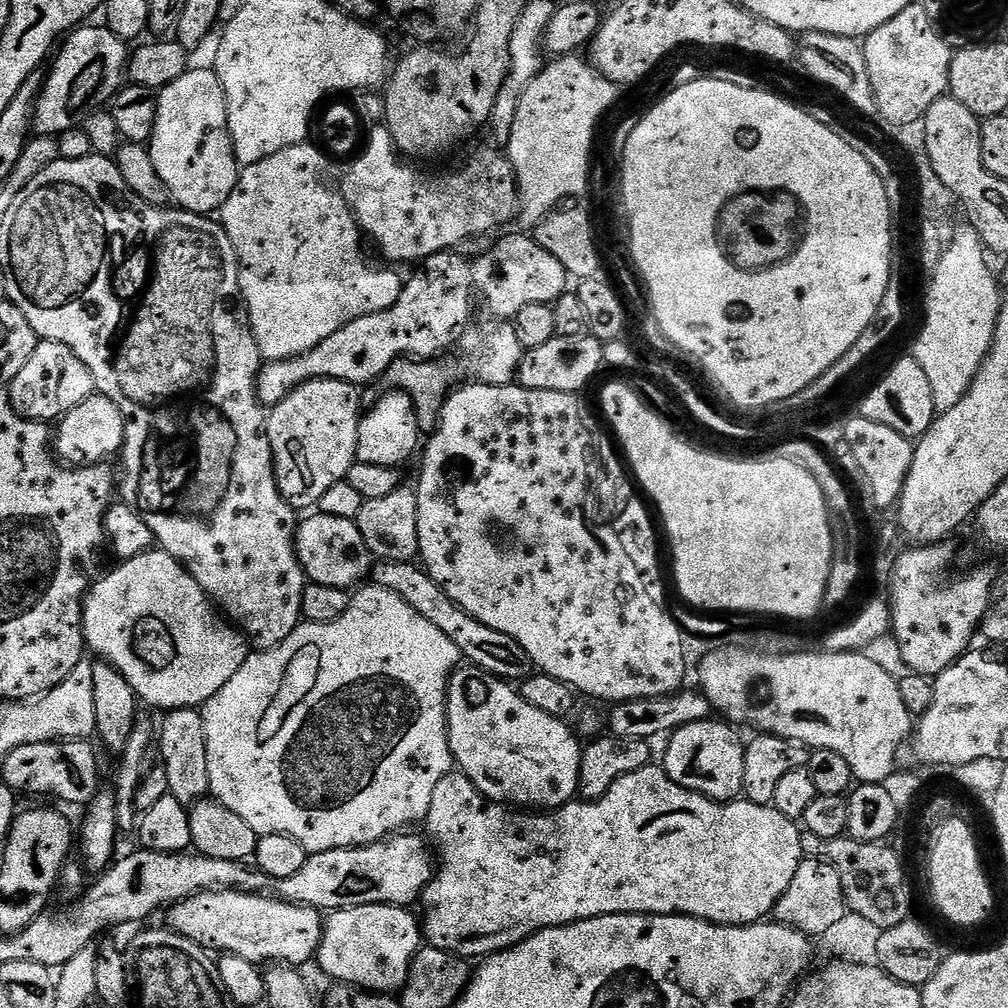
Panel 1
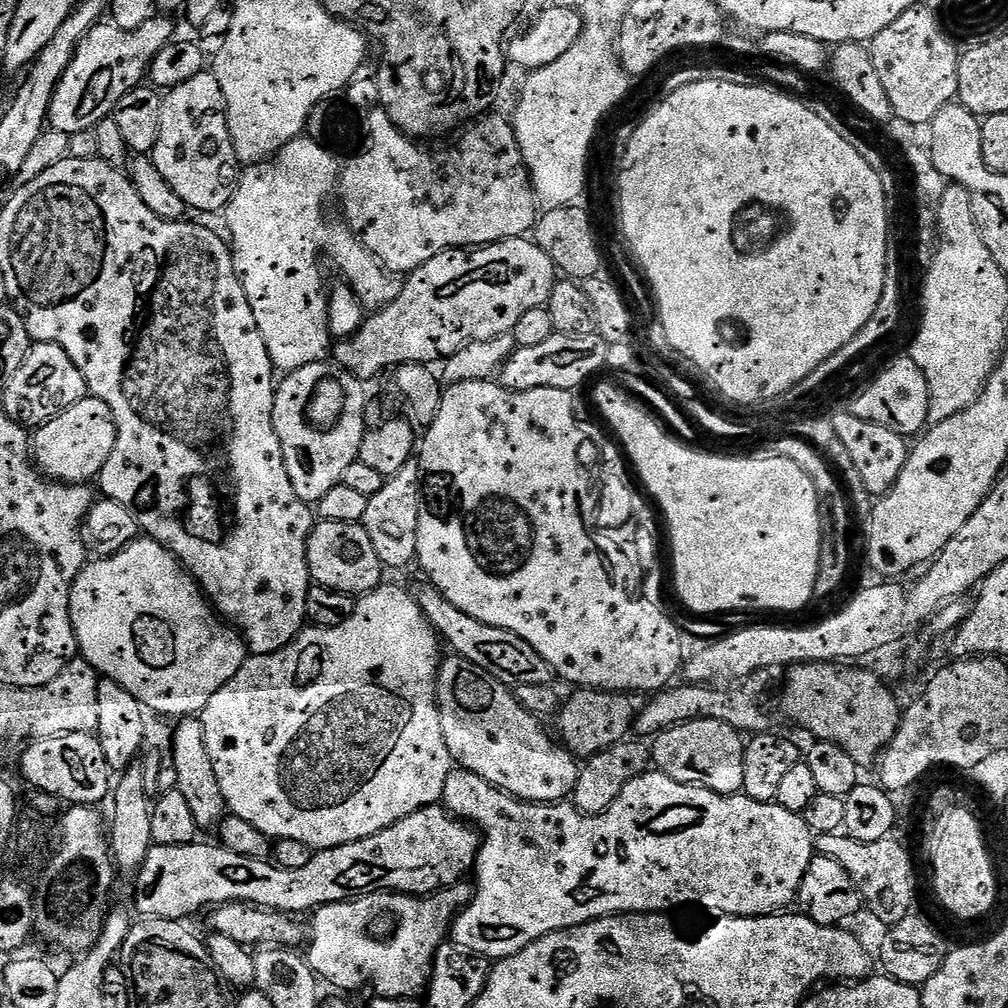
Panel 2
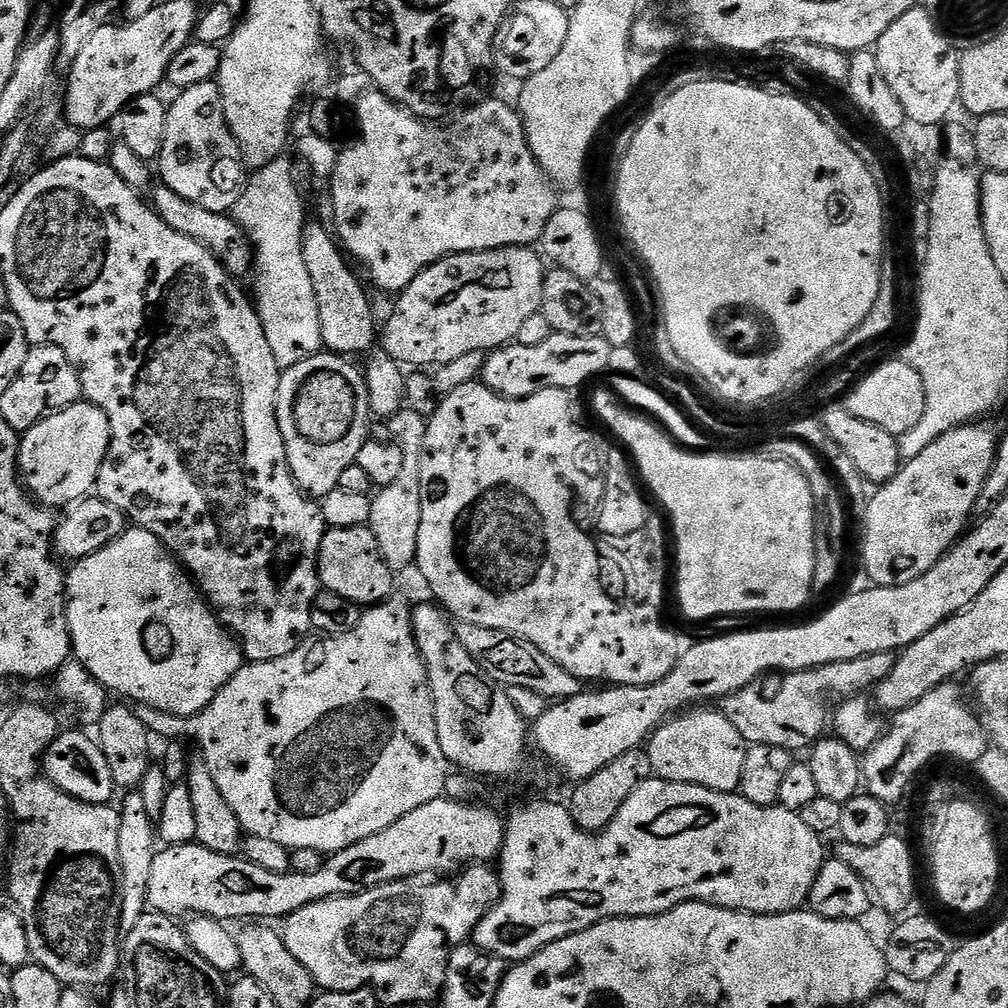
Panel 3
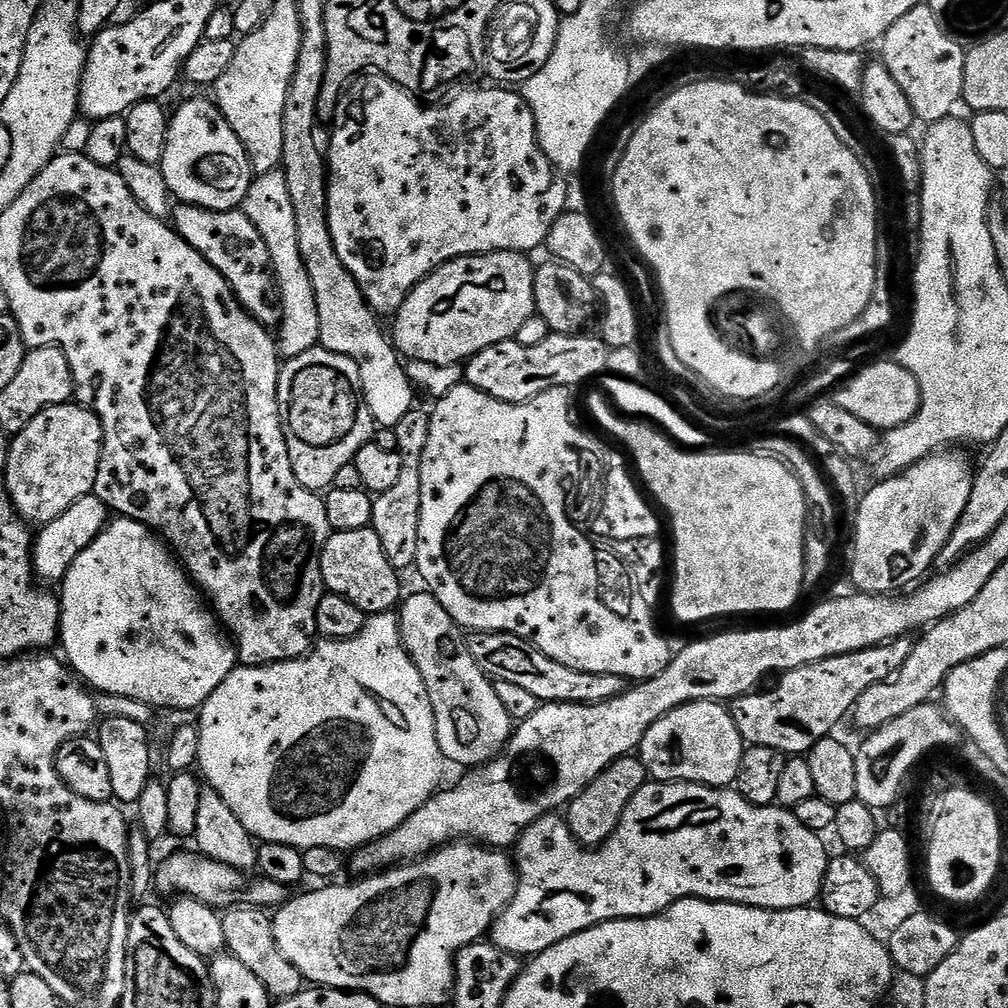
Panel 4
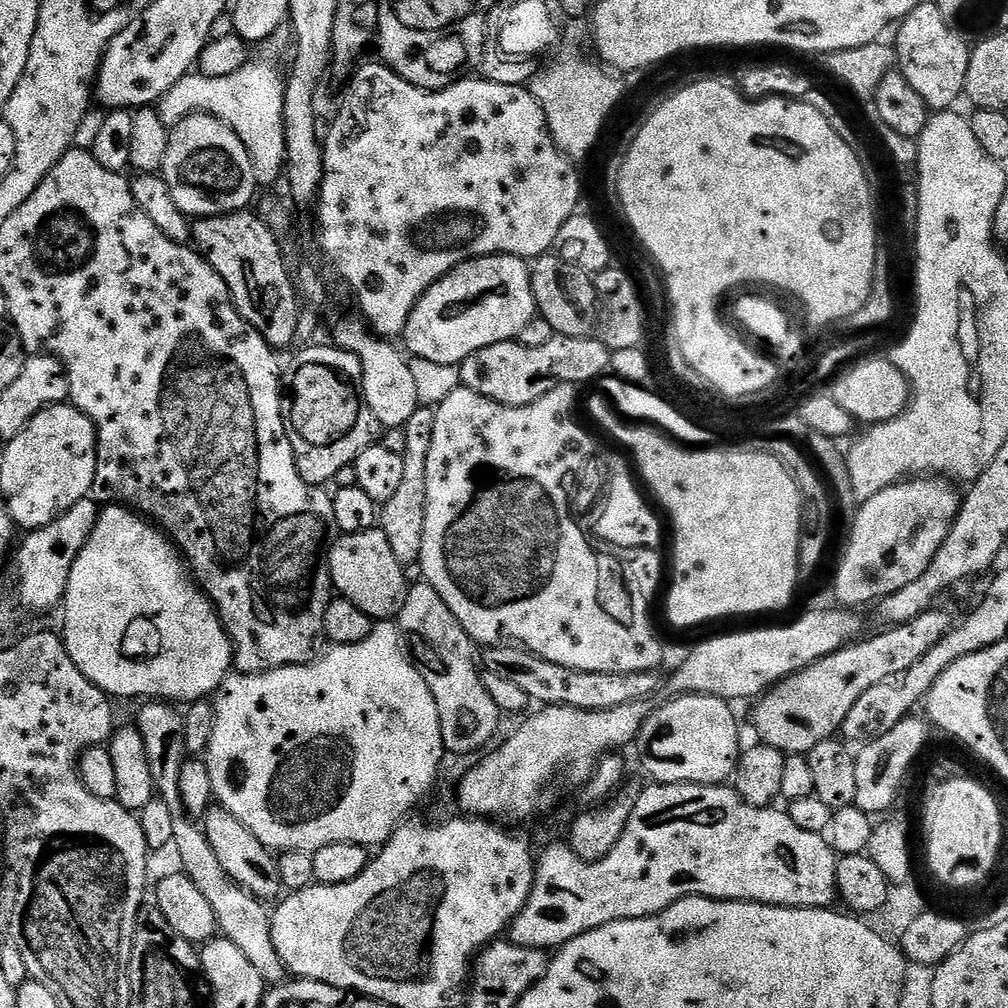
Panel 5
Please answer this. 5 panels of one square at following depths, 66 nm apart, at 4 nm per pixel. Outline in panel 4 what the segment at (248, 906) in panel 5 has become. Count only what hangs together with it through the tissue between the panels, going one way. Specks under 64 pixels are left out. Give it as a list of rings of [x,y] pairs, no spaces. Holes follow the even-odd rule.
[[[237,906],[225,911],[223,917],[227,951],[235,956],[238,962],[242,962],[242,966],[246,966],[246,970],[250,970],[250,974],[254,974],[258,982],[262,982],[269,997],[277,1001],[289,1000],[304,991],[306,981],[303,974],[293,964],[286,962],[282,950],[278,950],[278,942],[272,929],[273,917],[267,911]]]

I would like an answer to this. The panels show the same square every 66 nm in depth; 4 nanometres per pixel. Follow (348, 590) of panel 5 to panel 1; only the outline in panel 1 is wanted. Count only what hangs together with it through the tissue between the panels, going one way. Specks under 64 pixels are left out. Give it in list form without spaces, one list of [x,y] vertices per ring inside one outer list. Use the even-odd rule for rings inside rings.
[[[312,515],[309,520],[301,519],[296,529],[296,556],[304,568],[305,577],[313,584],[349,590],[367,581],[374,567],[374,557],[356,521]]]

